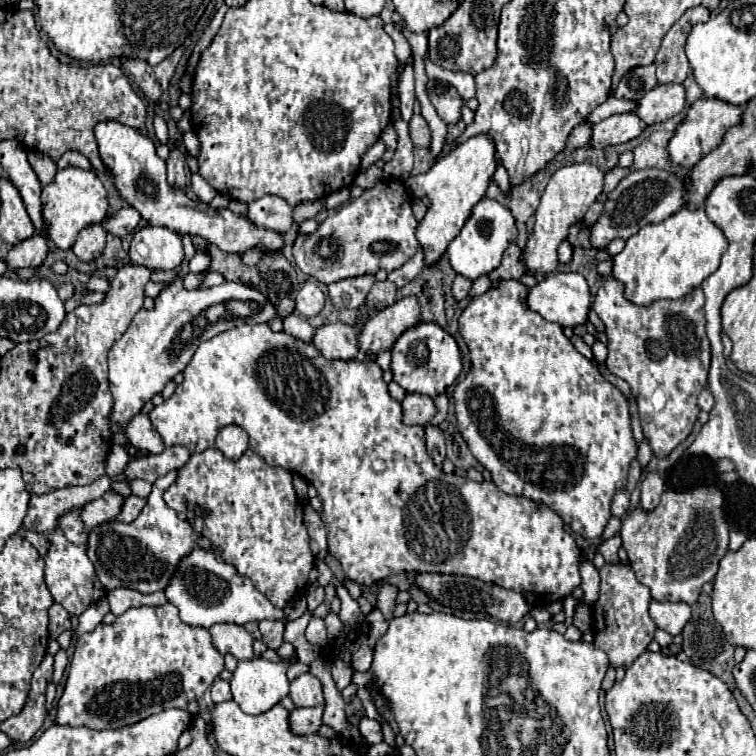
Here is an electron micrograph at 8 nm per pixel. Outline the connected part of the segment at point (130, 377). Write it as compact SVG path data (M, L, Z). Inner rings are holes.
M189 235L183 237L183 247L187 255L175 280L155 297L153 309L141 309L133 317L133 323L129 325L125 335L117 343L113 343L109 351L109 389L113 395L113 411L109 415L111 437L115 445L121 445L125 449L129 445L129 437L125 435L127 423L141 413L147 401L161 393L163 387L189 365L203 339L215 337L237 325L269 323L271 319L279 317L275 303L271 303L259 289L245 283L225 281L219 287L187 291L183 280L190 272L189 259L197 251Z

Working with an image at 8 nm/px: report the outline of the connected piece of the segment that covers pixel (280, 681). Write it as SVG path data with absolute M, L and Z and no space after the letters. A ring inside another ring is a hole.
M263 657L241 661L233 671L231 693L233 701L249 715L261 715L289 695L285 677L289 663L273 663Z

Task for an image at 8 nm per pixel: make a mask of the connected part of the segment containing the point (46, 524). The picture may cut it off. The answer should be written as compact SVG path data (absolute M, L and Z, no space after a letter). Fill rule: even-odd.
M103 473L97 481L85 487L63 487L41 497L33 495L23 527L37 533L53 531L57 527L57 515L63 515L73 507L83 507L99 499L107 491L113 491L113 479L107 473Z

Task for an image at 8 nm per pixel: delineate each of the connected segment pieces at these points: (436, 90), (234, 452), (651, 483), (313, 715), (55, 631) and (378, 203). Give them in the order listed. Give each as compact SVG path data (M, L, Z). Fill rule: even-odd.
M429 81L427 93L429 93L429 99L431 99L433 107L437 109L439 117L445 123L457 123L461 119L459 109L463 105L463 99L453 85L449 85L445 81Z
M229 425L229 427L223 427L217 435L217 441L215 441L215 447L231 461L239 461L241 455L249 449L249 435L247 431L243 431L241 427L237 425Z
M649 473L645 475L643 483L641 483L641 501L639 501L639 507L643 511L653 511L663 495L663 489L665 489L665 483L661 479L659 473Z
M325 705L291 711L289 723L291 723L293 731L297 731L297 735L309 735L313 731L319 731L321 719L323 719L323 709L325 709Z
M53 603L48 614L48 631L51 638L57 638L63 631L72 629L71 615L59 603Z
M383 179L375 187L367 189L359 199L351 199L341 205L315 233L301 235L293 245L293 255L303 273L313 275L325 285L347 277L377 273L379 269L391 273L415 255L417 225L407 187L401 181ZM301 245L307 261L301 261Z

